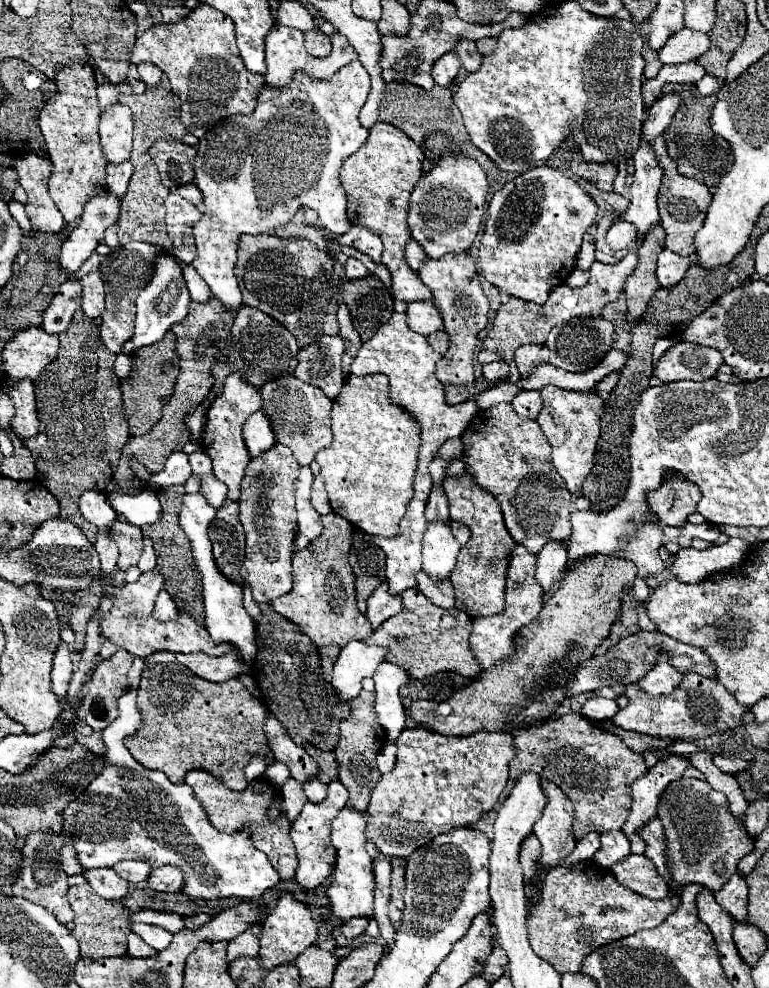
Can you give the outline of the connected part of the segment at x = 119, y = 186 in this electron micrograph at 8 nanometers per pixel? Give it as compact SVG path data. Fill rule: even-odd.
M131 162L107 164L107 188L109 188L109 192L117 194L117 198L123 198L131 174L133 174Z

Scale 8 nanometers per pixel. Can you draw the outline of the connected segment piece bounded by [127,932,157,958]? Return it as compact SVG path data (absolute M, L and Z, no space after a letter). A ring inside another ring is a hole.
M129 934L127 936L127 942L129 942L129 956L131 958L147 958L147 956L155 956L157 954L157 950L153 950L151 946L147 946L137 934Z

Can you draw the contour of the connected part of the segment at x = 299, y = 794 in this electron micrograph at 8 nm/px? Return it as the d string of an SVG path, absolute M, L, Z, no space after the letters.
M289 778L281 786L281 794L283 794L283 804L285 804L285 816L287 816L289 822L293 822L307 802L307 796L301 790L301 782Z

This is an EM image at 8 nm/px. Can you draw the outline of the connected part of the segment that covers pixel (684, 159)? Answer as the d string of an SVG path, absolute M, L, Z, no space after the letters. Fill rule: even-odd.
M665 84L663 94L671 94L671 92L681 94L681 110L673 116L673 122L663 132L667 152L683 176L691 176L707 186L717 186L719 178L733 164L733 154L731 154L729 142L725 138L717 136L709 124L711 112L713 112L713 102L717 102L717 96L701 96L695 84Z

